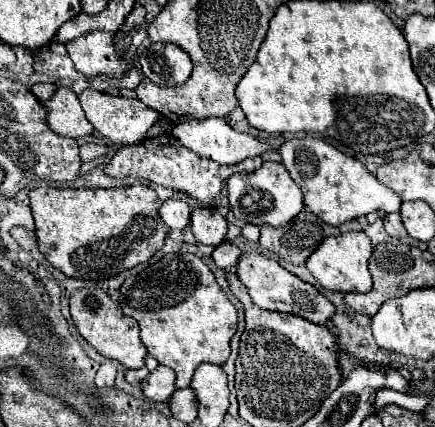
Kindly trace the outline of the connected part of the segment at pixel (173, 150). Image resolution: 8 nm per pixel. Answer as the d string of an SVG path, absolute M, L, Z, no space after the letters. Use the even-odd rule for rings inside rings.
M160 134L156 138L146 138L140 144L120 146L118 152L112 156L112 160L110 160L110 164L106 166L104 172L108 176L116 176L116 178L134 176L138 180L146 180L146 182L154 182L154 184L164 186L164 188L186 192L188 196L196 198L204 206L228 208L230 204L228 204L228 192L226 192L226 180L232 174L236 174L236 172L254 172L260 166L262 166L262 158L260 156L242 160L240 164L222 166L222 164L216 164L214 160L196 156L192 150L184 148L180 144L180 140L176 140L176 136Z

